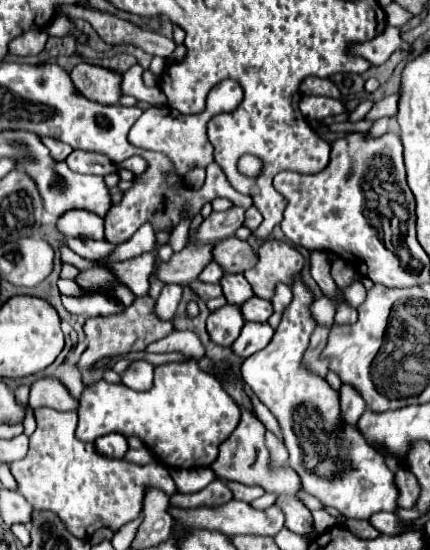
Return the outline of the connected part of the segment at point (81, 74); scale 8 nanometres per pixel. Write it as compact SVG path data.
M81 63L71 71L71 81L75 89L97 103L115 105L121 97L121 73Z

